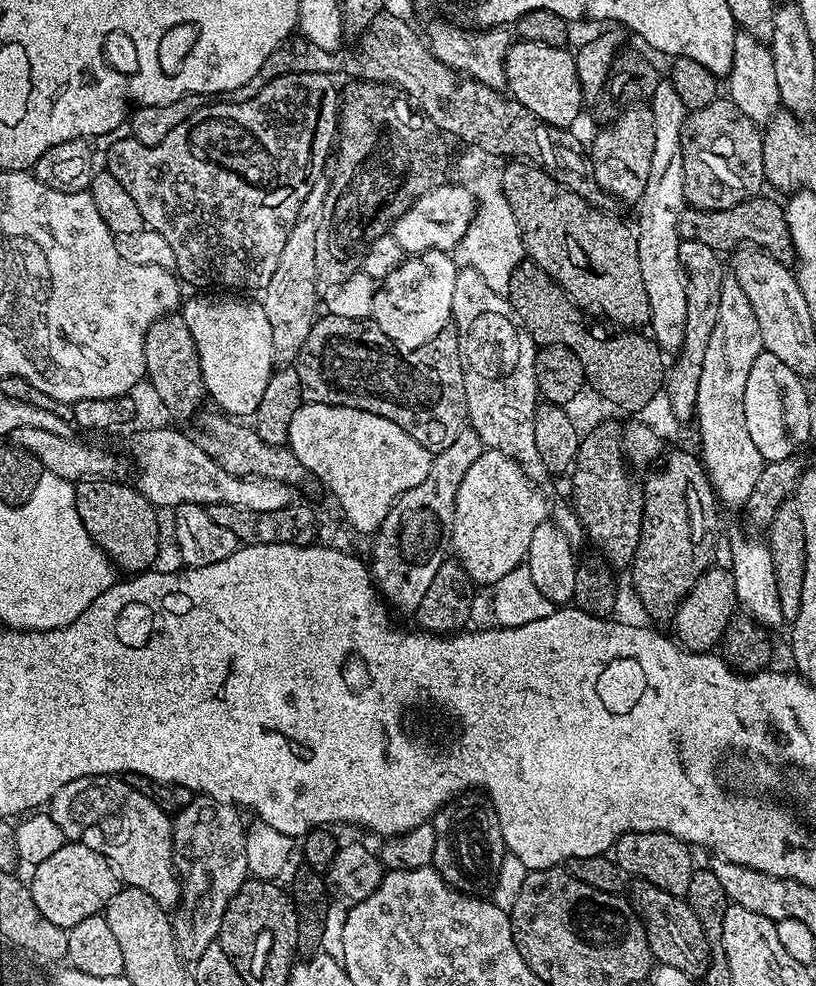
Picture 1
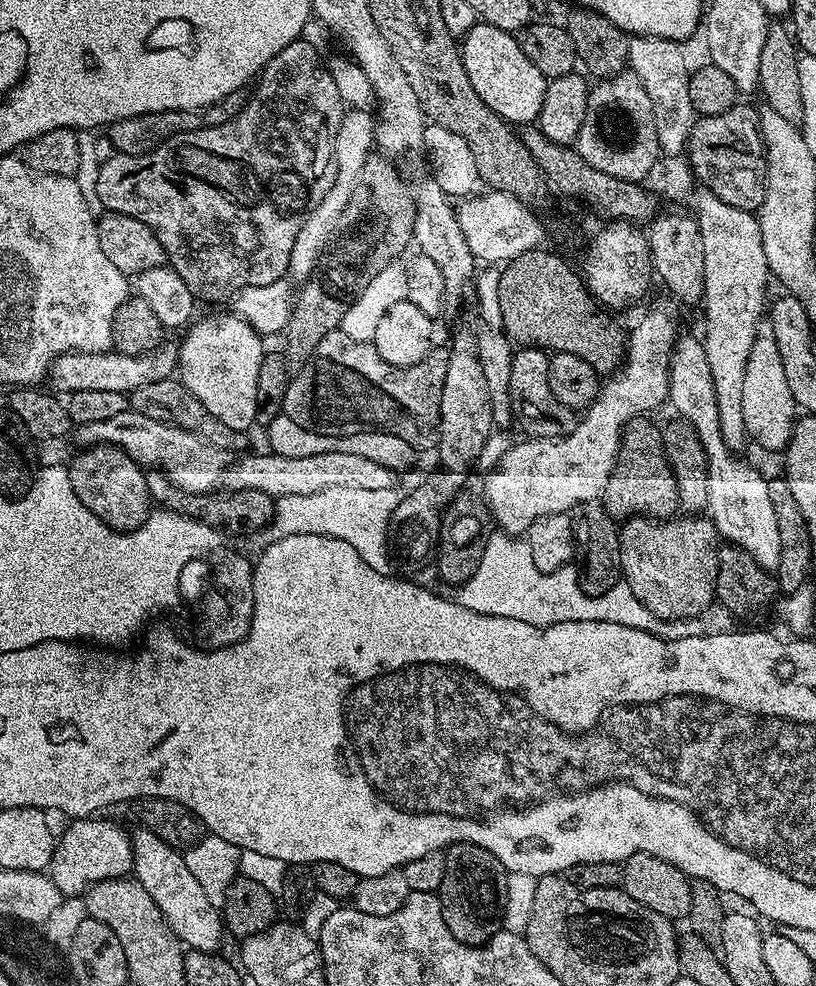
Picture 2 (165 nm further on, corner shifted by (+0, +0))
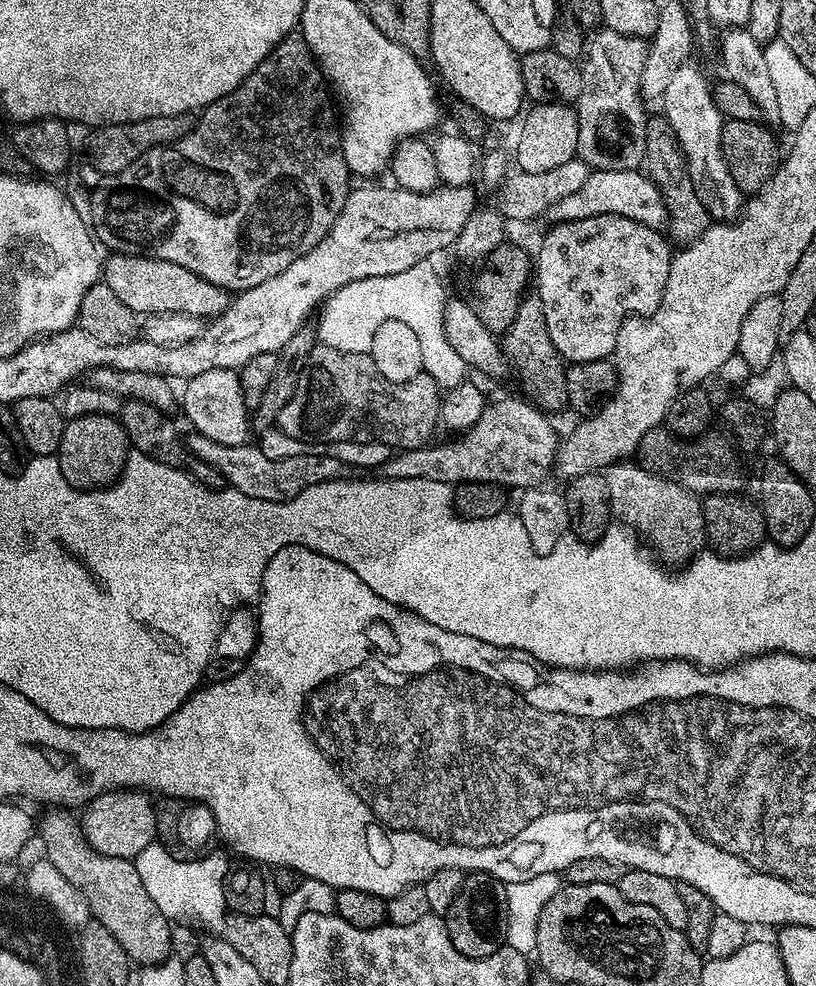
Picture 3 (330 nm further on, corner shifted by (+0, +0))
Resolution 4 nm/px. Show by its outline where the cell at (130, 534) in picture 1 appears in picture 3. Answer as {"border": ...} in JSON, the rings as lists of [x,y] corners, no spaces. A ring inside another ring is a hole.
{"border":[[[86,414],[65,423],[58,459],[62,474],[70,486],[91,490],[106,488],[120,477],[128,461],[129,451],[128,435],[116,416]]]}

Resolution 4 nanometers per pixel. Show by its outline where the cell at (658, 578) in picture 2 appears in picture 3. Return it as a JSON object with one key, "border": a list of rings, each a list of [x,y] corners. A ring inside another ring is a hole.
{"border":[[[639,462],[612,464],[603,475],[610,490],[613,517],[623,527],[637,524],[645,535],[650,535],[661,548],[667,563],[683,566],[705,551],[704,506],[696,493],[678,486],[678,482],[648,471]]]}

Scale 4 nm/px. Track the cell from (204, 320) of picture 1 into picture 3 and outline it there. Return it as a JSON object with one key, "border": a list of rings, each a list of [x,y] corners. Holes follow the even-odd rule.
{"border":[[[215,368],[198,374],[193,380],[183,385],[182,408],[184,416],[193,425],[195,431],[201,432],[213,442],[222,442],[222,446],[238,446],[250,440],[250,410],[242,402],[240,373],[235,368]]]}

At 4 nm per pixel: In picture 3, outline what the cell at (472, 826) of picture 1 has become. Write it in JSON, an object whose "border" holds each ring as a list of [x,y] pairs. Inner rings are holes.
{"border":[[[485,872],[467,873],[462,882],[462,890],[458,898],[454,898],[443,922],[448,928],[450,942],[454,950],[458,950],[458,954],[466,954],[466,958],[493,956],[506,944],[504,935],[508,929],[508,907],[504,881]]]}

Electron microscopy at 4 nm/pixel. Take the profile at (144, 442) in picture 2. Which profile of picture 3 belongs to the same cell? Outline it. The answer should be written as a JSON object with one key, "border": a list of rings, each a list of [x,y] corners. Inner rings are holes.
{"border":[[[193,431],[186,440],[186,447],[195,459],[222,474],[225,485],[236,488],[250,498],[262,498],[266,502],[286,502],[302,490],[318,482],[339,480],[345,475],[346,466],[338,458],[329,456],[295,456],[294,458],[266,458],[262,450],[252,442],[238,446],[222,446],[222,442],[213,442],[201,432]]]}

